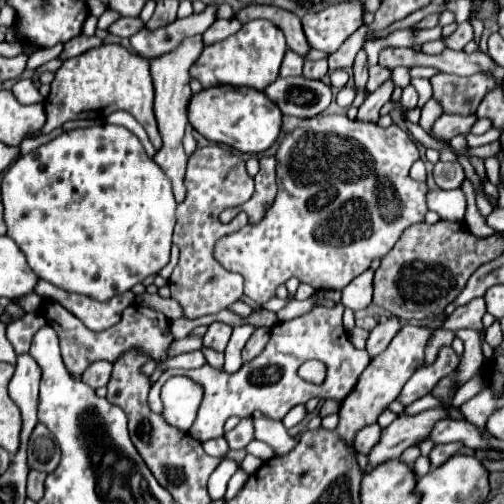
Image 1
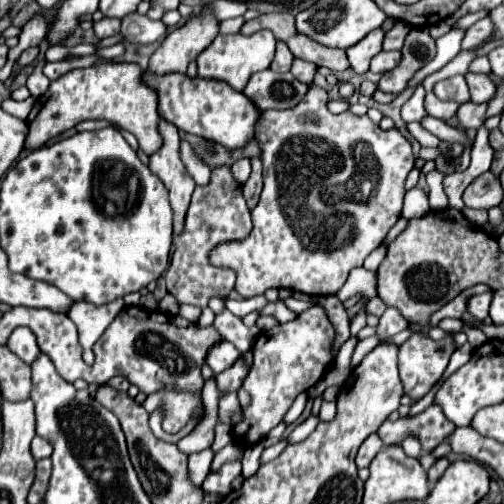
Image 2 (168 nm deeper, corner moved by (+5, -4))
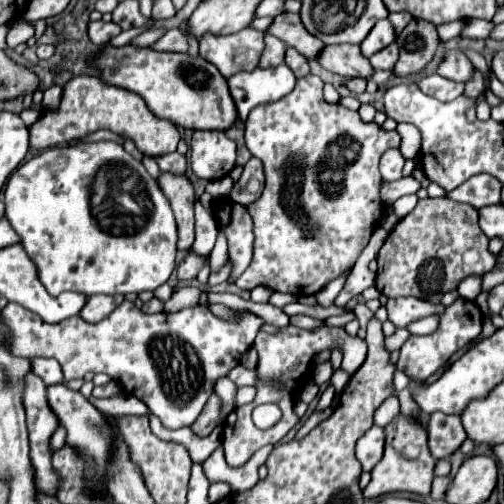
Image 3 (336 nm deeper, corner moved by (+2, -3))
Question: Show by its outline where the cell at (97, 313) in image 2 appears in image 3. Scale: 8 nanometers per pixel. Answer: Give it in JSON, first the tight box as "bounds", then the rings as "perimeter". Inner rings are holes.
{"bounds":[79,294,123,324],"perimeter":[[[101,294],[89,296],[79,316],[89,324],[97,324],[103,318],[107,318],[121,302],[123,302],[123,296],[101,296]]]}

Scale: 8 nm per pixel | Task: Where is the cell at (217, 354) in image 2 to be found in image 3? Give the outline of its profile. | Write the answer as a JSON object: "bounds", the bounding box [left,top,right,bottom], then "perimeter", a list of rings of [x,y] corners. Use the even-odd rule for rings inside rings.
{"bounds":[227,364,257,386],"perimeter":[[[237,364],[237,366],[227,374],[227,378],[233,380],[237,386],[253,386],[257,374],[255,374],[255,370],[247,370],[243,364],[241,364],[241,366]]]}

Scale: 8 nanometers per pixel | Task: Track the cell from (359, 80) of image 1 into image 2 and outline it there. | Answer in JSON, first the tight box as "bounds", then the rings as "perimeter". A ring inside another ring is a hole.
{"bounds":[346,27,384,75],"perimeter":[[[378,27],[368,37],[364,37],[362,41],[358,41],[354,47],[346,51],[350,65],[358,75],[370,69],[370,59],[382,51],[382,41],[384,41],[384,31]]]}

